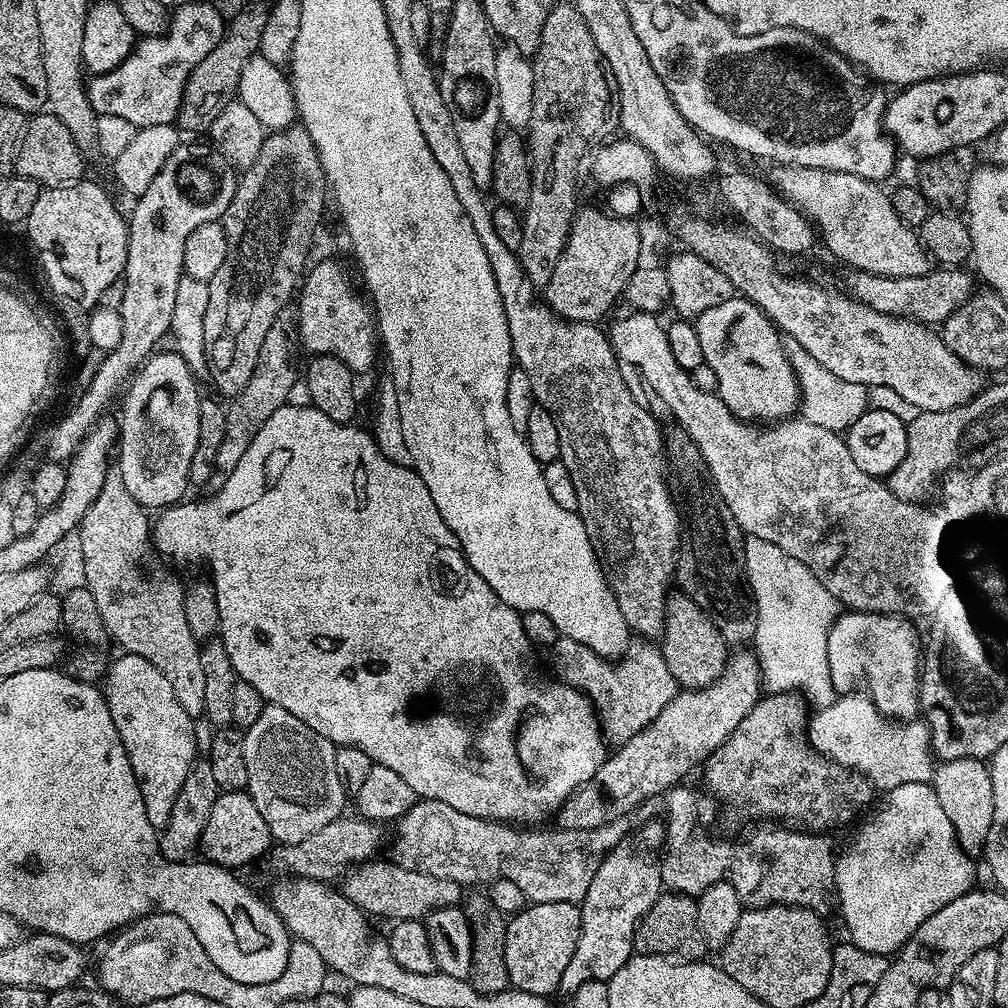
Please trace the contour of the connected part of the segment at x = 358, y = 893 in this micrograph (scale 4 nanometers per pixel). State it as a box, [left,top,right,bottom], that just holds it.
[340,858,464,921]

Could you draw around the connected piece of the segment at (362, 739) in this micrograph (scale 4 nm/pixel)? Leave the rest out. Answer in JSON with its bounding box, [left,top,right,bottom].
[150,402,606,822]

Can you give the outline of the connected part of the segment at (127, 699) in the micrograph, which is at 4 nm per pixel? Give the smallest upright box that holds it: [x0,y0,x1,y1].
[102,654,198,829]

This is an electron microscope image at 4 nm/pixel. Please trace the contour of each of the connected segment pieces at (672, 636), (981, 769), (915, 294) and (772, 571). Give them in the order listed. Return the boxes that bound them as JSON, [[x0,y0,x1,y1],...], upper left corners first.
[[660,593,730,689],[932,758,994,856],[847,266,974,326],[744,536,840,709]]

